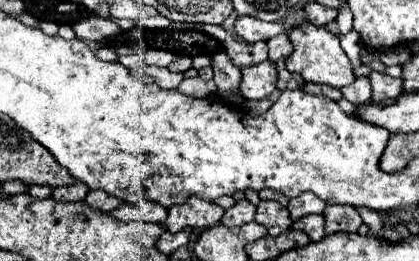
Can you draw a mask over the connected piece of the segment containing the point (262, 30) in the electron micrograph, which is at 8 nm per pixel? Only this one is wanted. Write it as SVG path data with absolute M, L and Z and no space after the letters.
M237 17L233 31L243 37L247 43L257 43L257 41L269 41L271 37L279 33L287 33L287 29L281 23L265 23L265 21L255 21L255 17Z

